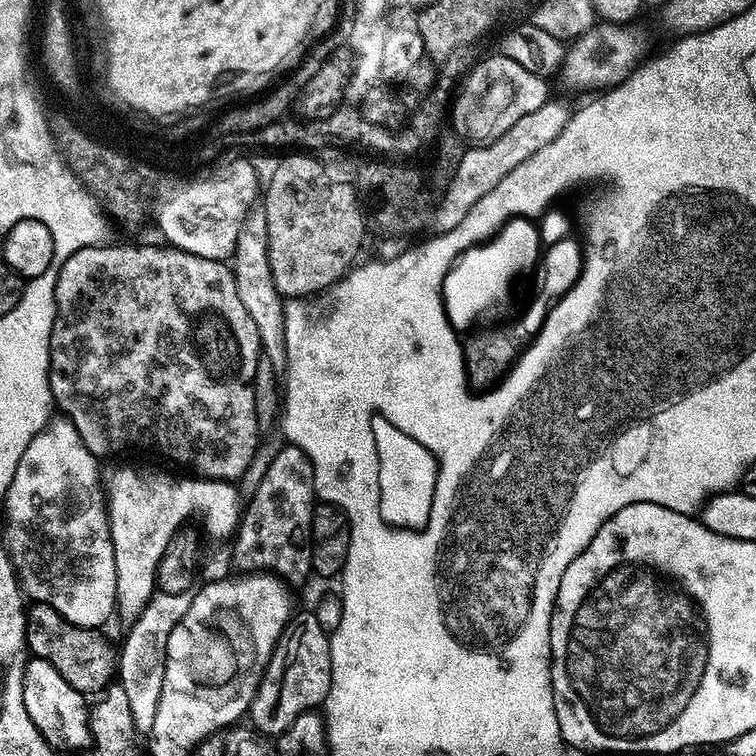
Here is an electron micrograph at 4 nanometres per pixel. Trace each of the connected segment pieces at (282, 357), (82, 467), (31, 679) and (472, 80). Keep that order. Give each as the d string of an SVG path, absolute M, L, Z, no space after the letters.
M253 211L245 224L248 228L248 306L247 313L251 315L258 327L260 344L277 366L287 365L290 360L290 338L288 325L288 310L285 310L285 299L277 288L276 276L273 274L271 253L268 247L268 220L265 211Z
M58 416L58 419L55 417L47 427L43 428L30 442L30 446L26 446L26 450L14 470L14 478L10 482L8 492L2 497L4 516L8 519L4 524L4 540L2 540L2 544L8 550L8 557L12 560L12 567L16 569L16 579L19 580L20 587L29 601L37 604L49 604L63 619L70 621L74 626L100 630L104 628L103 624L111 618L112 612L114 616L117 611L116 567L114 566L112 534L109 528L106 490L102 480L100 482L88 476L86 466L88 460L90 461L90 454L82 442L81 435L78 434L77 428L67 417Z
M29 659L24 670L24 705L30 722L38 726L45 742L60 750L65 744L68 748L87 750L92 747L92 731L88 725L90 704L86 696L74 689L62 678L58 670L48 660Z
M495 54L477 59L460 81L451 101L451 131L469 145L489 144L494 138L502 138L514 122L518 122L525 114L538 110L550 99L549 81L543 76L526 70L526 66L518 66L514 58L503 54Z

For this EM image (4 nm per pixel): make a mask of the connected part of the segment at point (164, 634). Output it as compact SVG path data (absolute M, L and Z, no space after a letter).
M172 588L169 592L157 590L152 593L146 607L140 611L140 617L131 621L128 637L124 645L118 648L118 683L126 690L126 698L130 702L130 714L134 714L134 722L141 733L152 730L154 714L158 710L158 698L162 694L164 681L164 663L166 642L170 642L170 630L178 626L182 614L190 610L193 589Z

